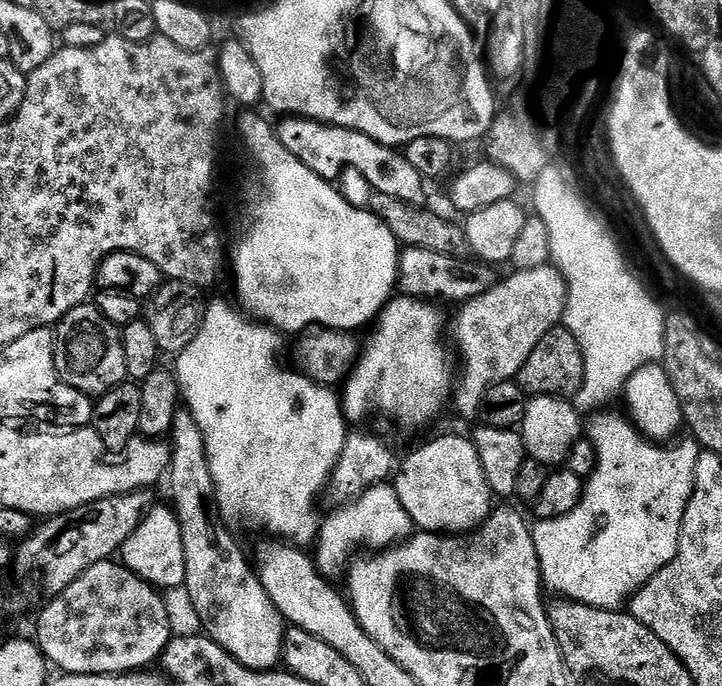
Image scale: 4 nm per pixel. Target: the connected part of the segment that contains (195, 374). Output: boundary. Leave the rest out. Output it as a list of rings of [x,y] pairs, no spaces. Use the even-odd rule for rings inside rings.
[[[209,303],[207,310],[204,311],[204,321],[194,342],[190,342],[190,346],[186,346],[186,350],[182,350],[175,357],[174,371],[176,380],[180,384],[180,395],[187,411],[191,412],[194,422],[198,422],[204,435],[206,454],[210,462],[210,474],[214,478],[216,487],[216,500],[220,503],[220,515],[224,517],[225,521],[241,520],[244,524],[253,524],[254,527],[261,528],[264,534],[269,537],[297,548],[307,549],[309,546],[315,545],[322,523],[321,513],[316,513],[316,499],[322,496],[322,493],[327,489],[328,481],[332,478],[332,472],[336,469],[336,463],[348,440],[350,428],[344,419],[342,400],[333,389],[323,388],[321,384],[316,384],[300,372],[295,370],[287,372],[282,365],[276,364],[276,356],[268,348],[279,346],[280,339],[282,339],[281,333],[267,323],[249,318],[235,303],[232,304]]]

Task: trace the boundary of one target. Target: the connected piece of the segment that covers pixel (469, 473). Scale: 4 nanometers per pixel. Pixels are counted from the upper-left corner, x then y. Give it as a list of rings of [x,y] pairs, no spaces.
[[[467,435],[440,436],[437,440],[414,449],[405,460],[403,457],[394,476],[394,487],[398,498],[402,498],[402,506],[406,506],[406,514],[410,514],[413,525],[421,532],[467,534],[479,528],[494,510],[494,497],[486,482],[478,450]]]

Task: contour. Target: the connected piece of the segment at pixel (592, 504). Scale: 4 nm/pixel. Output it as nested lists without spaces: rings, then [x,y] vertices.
[[[608,414],[593,415],[586,424],[586,436],[587,439],[592,441],[594,450],[598,454],[598,462],[591,476],[587,477],[584,486],[584,497],[580,499],[580,504],[574,506],[574,510],[570,510],[570,514],[566,514],[562,518],[539,521],[539,523],[532,528],[532,537],[534,538],[534,546],[538,550],[540,575],[543,583],[547,585],[549,589],[552,587],[553,590],[556,591],[555,595],[557,597],[577,600],[578,602],[589,604],[595,608],[610,608],[616,610],[621,606],[627,605],[632,597],[636,595],[639,588],[646,586],[646,582],[650,582],[650,578],[654,578],[654,574],[658,574],[658,570],[665,568],[678,554],[682,518],[686,514],[686,506],[690,502],[690,494],[694,490],[694,466],[698,462],[702,449],[700,445],[691,438],[685,438],[681,444],[673,443],[671,446],[661,446],[659,443],[649,440],[648,437],[641,436],[640,431],[636,429],[636,425],[632,423],[627,415],[606,415]]]

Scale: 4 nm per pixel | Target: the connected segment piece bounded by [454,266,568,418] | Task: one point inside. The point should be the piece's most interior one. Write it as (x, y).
(495, 333)

